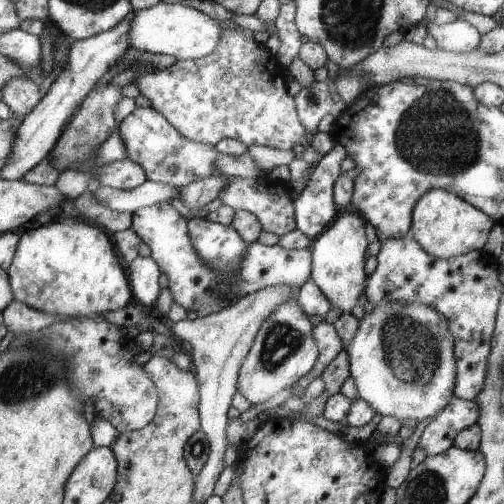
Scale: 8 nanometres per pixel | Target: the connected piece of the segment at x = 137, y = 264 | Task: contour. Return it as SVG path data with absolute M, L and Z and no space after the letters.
M138 256L130 264L130 271L136 299L144 306L155 309L161 294L159 278L162 272L159 264L151 257Z

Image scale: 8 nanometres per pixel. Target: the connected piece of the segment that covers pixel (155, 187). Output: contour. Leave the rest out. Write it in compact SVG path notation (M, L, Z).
M157 181L144 182L144 185L133 190L119 190L100 186L93 198L101 205L112 211L136 213L140 208L169 203L180 196L184 187L172 187Z

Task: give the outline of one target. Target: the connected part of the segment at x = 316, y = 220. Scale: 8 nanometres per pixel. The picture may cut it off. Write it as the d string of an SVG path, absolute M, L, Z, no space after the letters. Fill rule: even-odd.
M334 143L334 147L317 164L316 171L312 174L309 186L293 202L295 205L295 226L305 236L315 239L338 216L338 207L335 202L335 181L342 173L341 164L347 158L347 151L343 145Z

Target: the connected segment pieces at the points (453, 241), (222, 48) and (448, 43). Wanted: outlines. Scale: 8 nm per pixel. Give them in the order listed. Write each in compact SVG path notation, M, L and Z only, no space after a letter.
M431 189L419 199L412 214L410 235L420 246L435 258L448 259L471 251L481 250L487 242L494 220L490 215L477 210L466 199L459 198L451 191Z
M238 27L223 30L219 45L210 55L198 59L178 59L170 67L144 71L131 84L187 140L214 147L222 139L233 139L242 142L246 147L254 144L290 151L296 143L307 145L310 136L299 119L295 98L288 94L287 76L288 72L280 64L278 55L271 52L266 45L256 42L250 30Z
M461 18L439 27L428 26L428 36L437 40L440 49L456 53L477 51L483 40L483 35Z

